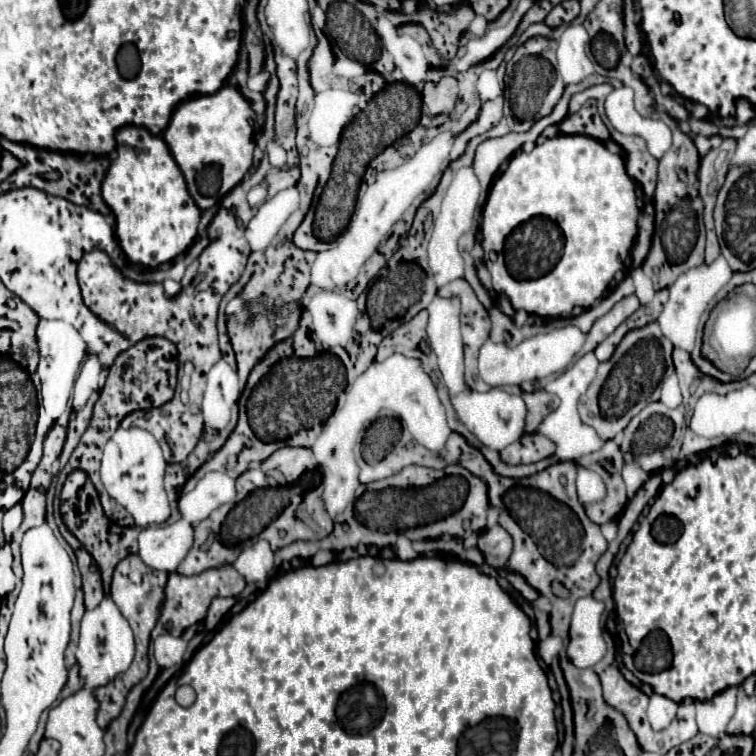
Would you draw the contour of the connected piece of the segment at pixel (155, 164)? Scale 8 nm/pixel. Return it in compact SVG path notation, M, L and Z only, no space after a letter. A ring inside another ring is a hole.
M130 125L116 133L116 159L102 183L102 197L116 217L118 245L134 265L156 269L184 253L196 239L202 211L192 201L164 139L144 127Z

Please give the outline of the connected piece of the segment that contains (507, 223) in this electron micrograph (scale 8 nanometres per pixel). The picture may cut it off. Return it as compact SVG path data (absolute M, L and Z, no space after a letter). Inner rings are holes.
M558 135L554 139L546 139L542 145L536 145L530 153L524 153L524 151L518 151L506 171L494 181L490 193L488 193L488 201L484 205L484 213L482 213L482 249L484 249L484 265L486 269L490 271L492 275L492 285L494 285L494 291L496 293L502 293L506 295L506 299L512 303L512 307L516 311L524 309L526 313L530 315L538 315L538 317L560 317L560 315L570 315L574 305L582 307L582 309L588 309L594 305L596 299L600 299L604 295L604 291L608 289L610 281L614 279L614 275L624 267L624 261L626 257L630 255L630 249L632 249L632 243L634 243L634 237L636 237L636 221L638 221L638 207L636 207L636 191L634 191L634 181L626 175L626 167L624 167L624 161L620 155L614 155L610 153L604 143L592 139L592 137L584 137L584 135ZM534 217L548 217L552 219L558 229L562 231L562 239L510 239L510 235L518 229L518 227L524 227L530 219Z

